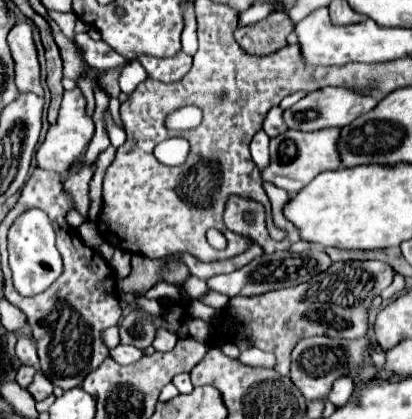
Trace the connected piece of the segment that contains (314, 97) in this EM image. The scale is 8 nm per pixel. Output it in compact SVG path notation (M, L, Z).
M326 86L308 94L288 110L284 110L284 124L290 130L304 130L304 132L322 128L342 128L348 126L352 120L356 120L360 114L370 112L370 108L374 108L376 104L378 104L376 96L360 96L344 86Z

